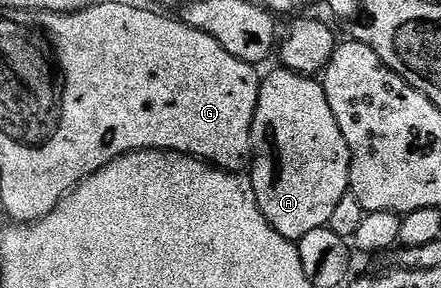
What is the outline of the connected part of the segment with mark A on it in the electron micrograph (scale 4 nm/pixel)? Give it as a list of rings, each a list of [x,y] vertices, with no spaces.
[[[287,69],[279,70],[272,71],[269,75],[265,74],[260,84],[258,109],[254,113],[254,125],[252,126],[250,178],[254,185],[254,197],[258,201],[258,209],[262,209],[266,221],[270,221],[270,225],[274,225],[274,229],[278,233],[282,233],[282,237],[299,241],[302,237],[306,237],[306,233],[314,233],[314,229],[322,229],[328,226],[334,208],[338,206],[338,201],[342,201],[342,197],[349,194],[348,182],[350,181],[350,161],[352,158],[350,157],[350,149],[346,145],[346,137],[342,137],[342,129],[338,129],[338,121],[334,121],[334,113],[330,113],[330,101],[326,101],[323,82],[311,75],[300,75],[296,71]]]

